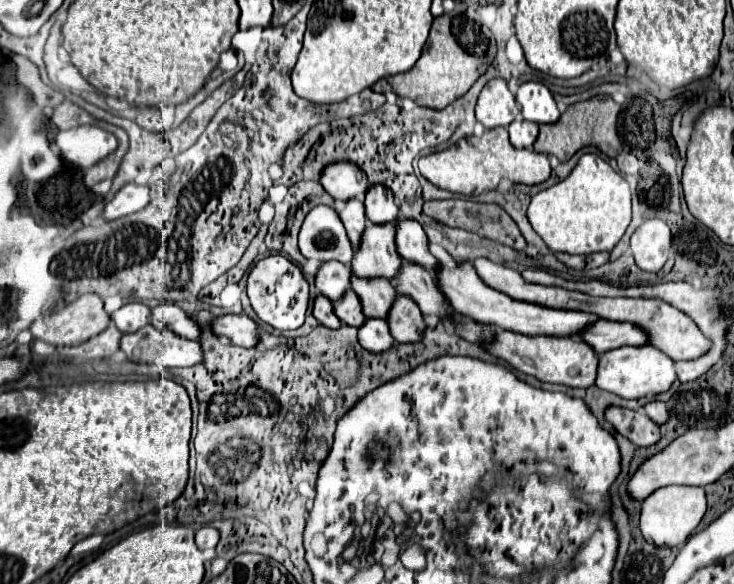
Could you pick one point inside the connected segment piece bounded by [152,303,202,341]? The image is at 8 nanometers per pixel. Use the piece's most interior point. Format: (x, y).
(173, 317)

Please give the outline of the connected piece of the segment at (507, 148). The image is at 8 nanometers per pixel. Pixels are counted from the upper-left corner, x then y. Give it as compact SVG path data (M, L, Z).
M490 129L484 131L482 137L464 137L450 145L444 151L430 153L418 161L420 173L436 187L462 193L462 195L480 195L484 191L496 189L502 179L510 179L512 183L538 185L550 177L550 163L544 153L514 149L508 141L506 129Z

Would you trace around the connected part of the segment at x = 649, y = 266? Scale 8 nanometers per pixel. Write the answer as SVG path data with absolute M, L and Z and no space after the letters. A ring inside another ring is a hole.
M648 219L632 233L630 239L630 249L636 265L648 273L658 273L664 267L670 245L670 227L662 219Z

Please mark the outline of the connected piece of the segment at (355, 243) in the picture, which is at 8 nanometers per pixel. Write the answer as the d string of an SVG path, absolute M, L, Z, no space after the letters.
M350 199L346 203L346 209L340 213L340 219L348 231L348 237L352 241L352 247L358 249L362 241L362 231L366 229L366 211L362 207L362 199Z

